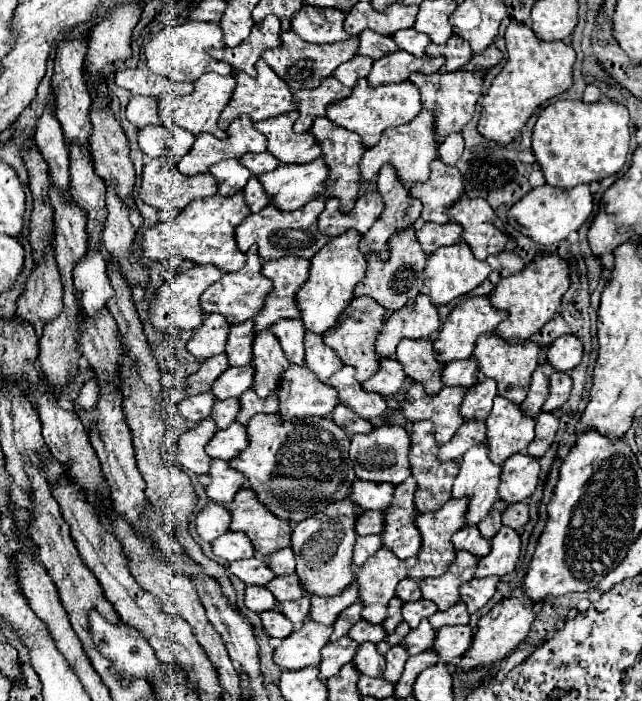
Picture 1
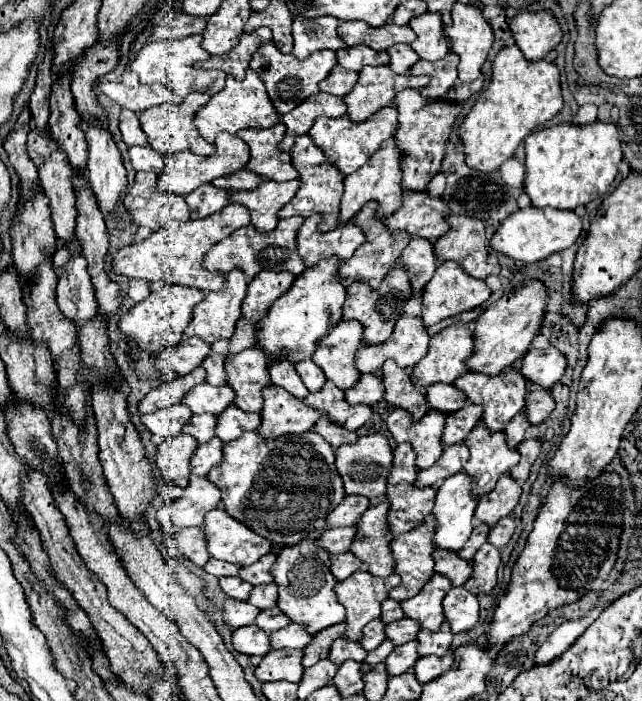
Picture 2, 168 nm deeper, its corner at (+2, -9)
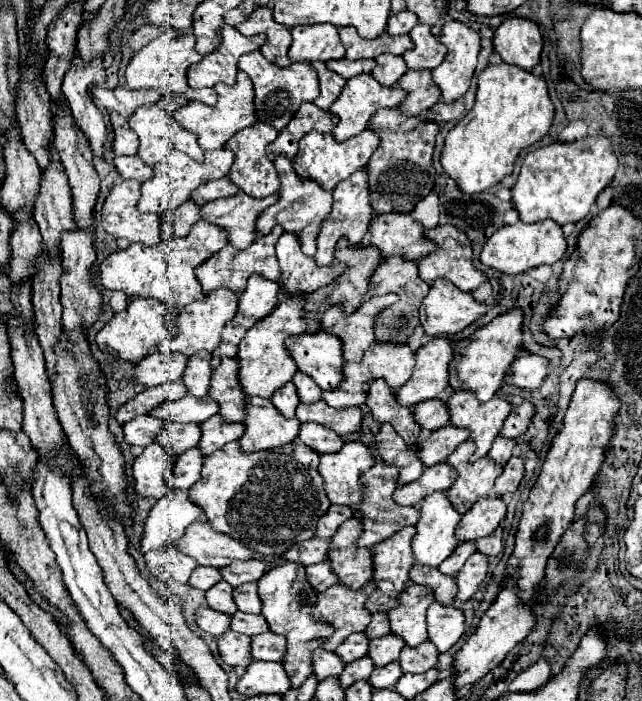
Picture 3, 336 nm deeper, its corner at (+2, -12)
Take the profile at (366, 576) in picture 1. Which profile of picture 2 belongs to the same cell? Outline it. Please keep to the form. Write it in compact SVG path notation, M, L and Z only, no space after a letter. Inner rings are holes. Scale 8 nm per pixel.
M357 571L333 587L337 601L347 609L347 641L361 639L361 629L381 615L381 603L389 589L393 589L397 583L397 575L391 575L389 581L385 581L379 577L369 577L365 571Z

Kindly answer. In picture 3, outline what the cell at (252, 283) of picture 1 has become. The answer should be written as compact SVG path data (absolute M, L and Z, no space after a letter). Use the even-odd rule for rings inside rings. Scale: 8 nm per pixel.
M217 288L213 290L205 302L191 302L181 308L181 314L177 318L177 334L173 338L167 338L157 346L159 352L183 352L187 356L193 356L201 350L213 352L217 344L221 342L221 332L229 320L237 314L237 300L239 296L229 288Z

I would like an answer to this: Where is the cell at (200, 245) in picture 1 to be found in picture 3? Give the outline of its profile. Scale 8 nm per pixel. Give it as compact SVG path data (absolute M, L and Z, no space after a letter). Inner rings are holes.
M195 222L191 232L183 238L163 240L159 246L131 244L125 250L117 250L103 260L101 284L109 290L121 290L129 296L159 298L169 306L185 306L195 300L205 300L203 288L195 276L195 268L229 244L225 228L217 228L209 222Z

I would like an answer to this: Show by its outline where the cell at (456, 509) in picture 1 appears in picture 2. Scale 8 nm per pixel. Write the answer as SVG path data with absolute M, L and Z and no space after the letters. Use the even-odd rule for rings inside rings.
M425 517L423 523L417 529L411 529L409 533L397 535L391 539L391 553L395 559L395 573L401 577L401 583L389 591L389 599L393 601L405 601L413 595L417 595L425 581L433 575L433 517Z

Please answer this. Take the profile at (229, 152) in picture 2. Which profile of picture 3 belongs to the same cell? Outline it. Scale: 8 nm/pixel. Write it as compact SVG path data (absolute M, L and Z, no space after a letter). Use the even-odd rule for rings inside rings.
M227 148L205 152L205 160L201 164L195 162L193 158L185 156L183 152L173 152L167 162L155 164L153 166L153 170L155 170L153 178L149 178L147 182L143 182L141 200L137 204L139 212L159 212L159 214L165 214L165 212L175 210L179 204L183 204L185 200L189 200L191 192L195 188L199 188L201 184L205 184L209 180L217 180L217 178L229 176L229 168L233 166L233 160L235 160L235 156Z

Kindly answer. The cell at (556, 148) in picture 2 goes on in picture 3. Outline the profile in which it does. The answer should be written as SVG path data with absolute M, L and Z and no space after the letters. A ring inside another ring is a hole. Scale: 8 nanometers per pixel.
M587 136L587 138L575 140L575 142L551 142L541 148L535 148L525 156L519 178L511 190L513 192L513 206L519 210L519 218L523 222L539 222L545 218L551 218L559 224L579 222L589 214L591 206L597 200L597 194L611 184L617 164L619 162L613 154L611 140L605 136Z

